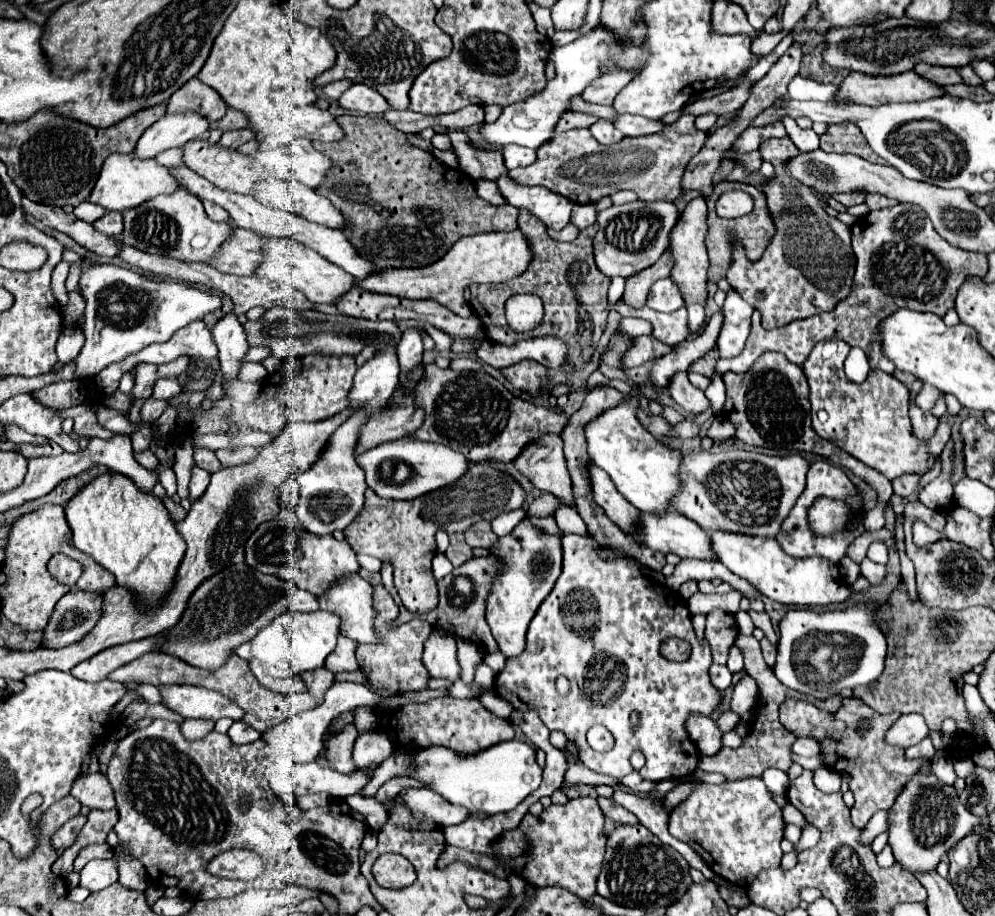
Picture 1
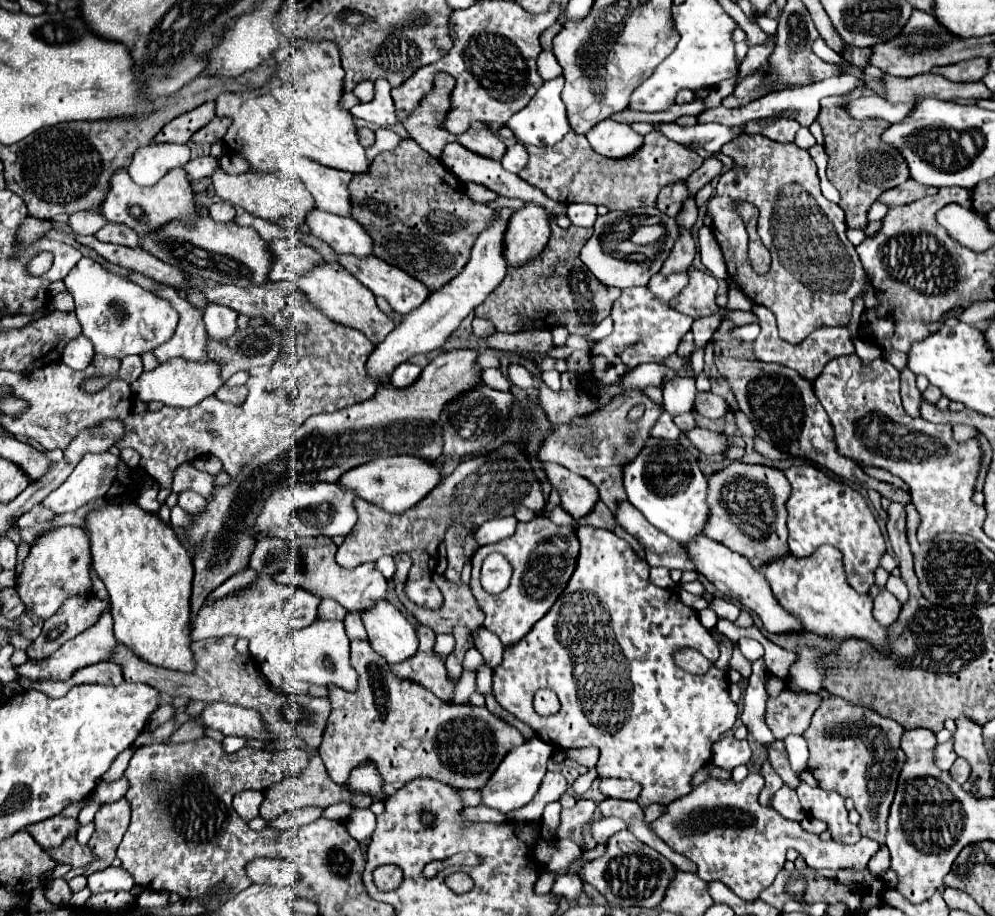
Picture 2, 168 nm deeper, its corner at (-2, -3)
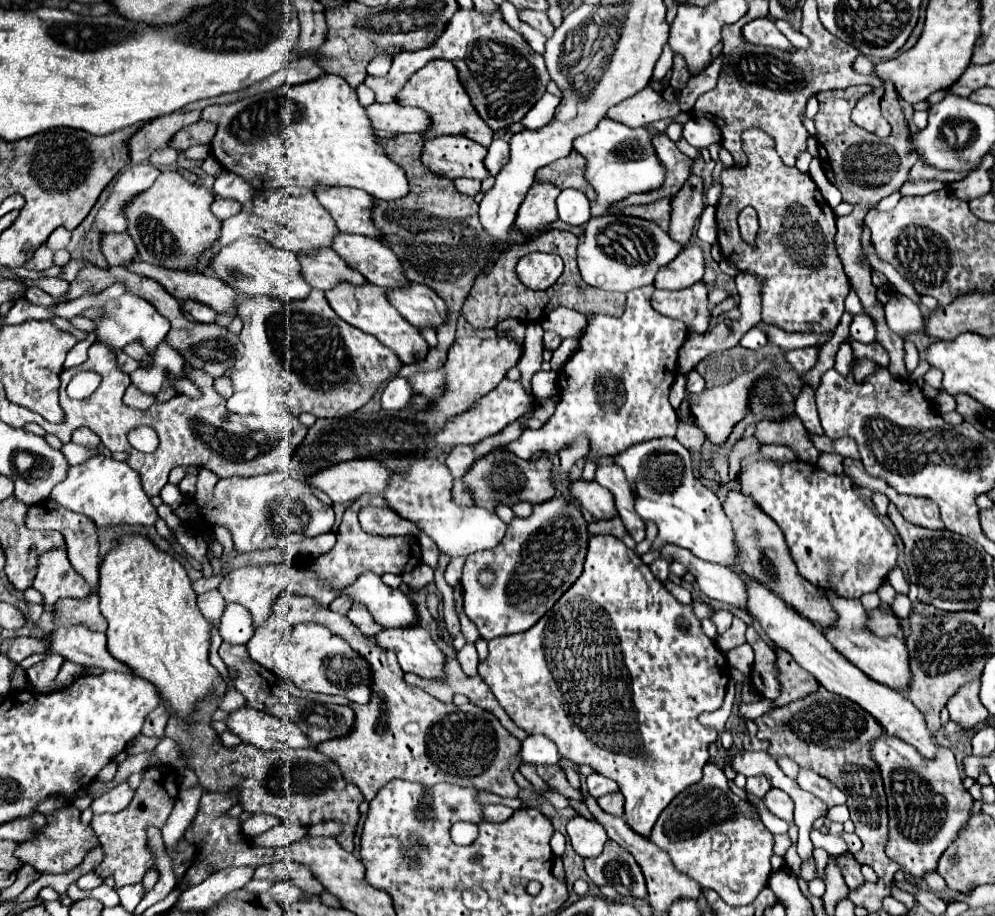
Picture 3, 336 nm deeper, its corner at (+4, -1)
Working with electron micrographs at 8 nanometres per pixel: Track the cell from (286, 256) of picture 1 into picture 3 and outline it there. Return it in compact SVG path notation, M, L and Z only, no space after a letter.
M338 285L326 291L326 299L340 319L344 319L346 323L354 325L356 329L368 335L374 335L382 345L390 347L400 357L402 363L418 363L426 359L430 351L428 343L424 341L424 337L420 337L420 331L408 321L404 321L404 317L396 311L396 307L392 307L392 303L386 297L386 289L376 285L364 285L364 287Z

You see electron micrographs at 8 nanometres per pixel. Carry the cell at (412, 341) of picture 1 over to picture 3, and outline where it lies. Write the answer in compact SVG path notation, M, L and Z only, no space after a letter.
M394 377L388 381L388 385L382 391L380 409L382 411L402 411L408 407L410 397L412 397L412 389L410 389L408 379Z

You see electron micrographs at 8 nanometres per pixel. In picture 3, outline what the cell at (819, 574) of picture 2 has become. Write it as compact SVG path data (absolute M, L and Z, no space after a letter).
M824 593L824 595L830 599L832 607L838 613L838 621L826 633L826 639L832 643L832 647L838 653L842 653L850 663L854 663L858 669L862 669L872 681L888 685L890 689L896 689L900 693L906 693L910 687L910 681L912 681L906 645L896 637L880 639L880 637L868 633L868 629L864 627L868 621L868 615L866 615L866 609L862 607L860 599L842 599L834 593Z

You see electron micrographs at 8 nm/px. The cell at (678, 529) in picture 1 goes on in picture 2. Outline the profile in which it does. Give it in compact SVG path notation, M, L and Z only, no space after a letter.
M698 535L698 539L692 539L690 543L684 543L684 547L686 547L686 553L690 555L690 559L694 559L696 571L700 575L704 575L710 583L714 583L714 587L718 591L722 591L730 599L742 603L750 611L758 613L760 619L764 621L764 627L770 633L788 633L788 631L800 631L802 629L802 623L794 615L790 615L788 611L784 611L780 607L780 603L772 595L772 589L770 589L768 581L750 565L750 561L746 557L742 557L736 551L730 551L726 545L716 543L706 535Z

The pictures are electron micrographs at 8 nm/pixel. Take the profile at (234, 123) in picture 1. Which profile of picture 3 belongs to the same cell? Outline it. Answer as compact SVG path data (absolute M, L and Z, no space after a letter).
M196 121L190 127L180 129L172 137L170 147L176 151L186 151L192 145L210 145L214 133L216 133L216 125L212 125L208 121Z

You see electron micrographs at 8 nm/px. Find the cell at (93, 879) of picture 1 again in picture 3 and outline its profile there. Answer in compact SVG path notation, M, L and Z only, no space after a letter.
M92 871L92 873L84 873L80 879L78 879L78 887L80 889L84 889L84 891L90 891L90 889L94 889L94 887L98 887L98 885L102 885L104 881Z

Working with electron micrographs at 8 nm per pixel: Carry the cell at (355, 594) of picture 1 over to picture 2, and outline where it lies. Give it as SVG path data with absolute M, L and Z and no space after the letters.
M388 601L360 613L368 631L370 645L390 663L400 663L412 657L418 649L414 625Z

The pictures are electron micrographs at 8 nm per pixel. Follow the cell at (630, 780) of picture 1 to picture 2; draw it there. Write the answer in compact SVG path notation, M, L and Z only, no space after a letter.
M602 779L600 781L600 791L606 797L616 797L616 799L630 799L634 801L638 797L640 785L634 781L622 781L622 779Z

